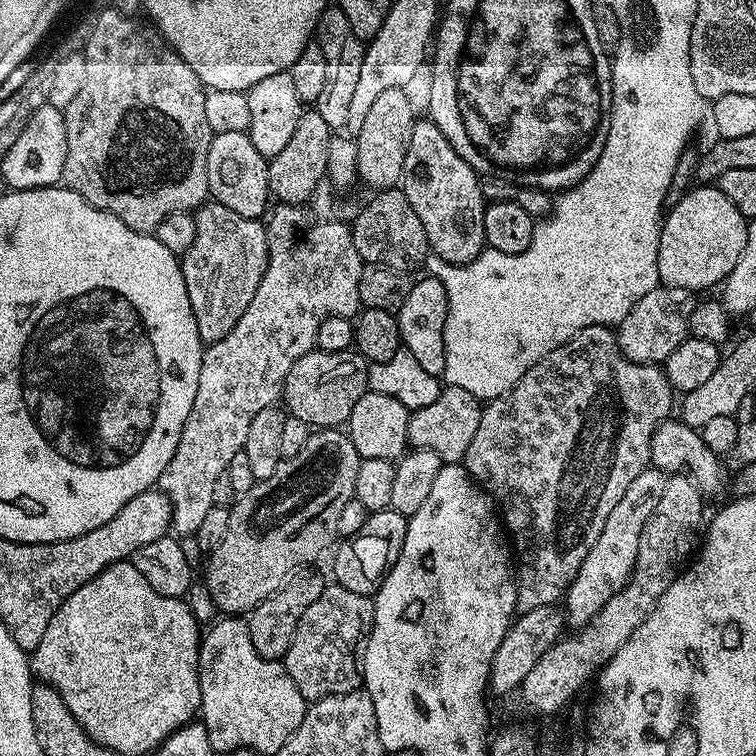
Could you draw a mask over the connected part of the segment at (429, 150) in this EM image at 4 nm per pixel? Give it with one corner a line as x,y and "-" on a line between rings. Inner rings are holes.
431,118
417,119
410,134
410,146
406,150
406,162
402,166
402,190
406,198
410,198
410,206
414,206
414,214
422,221
422,230
426,230
428,247
431,255
437,260
448,264
468,264
478,258
484,251
484,185
481,177
477,176
469,164
446,142
446,134
438,130

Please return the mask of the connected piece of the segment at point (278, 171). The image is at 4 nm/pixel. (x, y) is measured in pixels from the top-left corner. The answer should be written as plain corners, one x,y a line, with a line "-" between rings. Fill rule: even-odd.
306,110
300,115
290,143
268,162
268,191
279,203
297,206
309,203
315,187
327,177
327,151
333,135
333,128
326,126
322,114

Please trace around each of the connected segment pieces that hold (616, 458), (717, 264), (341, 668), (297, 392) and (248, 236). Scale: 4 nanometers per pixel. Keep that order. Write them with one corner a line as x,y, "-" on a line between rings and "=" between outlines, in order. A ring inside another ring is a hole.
595,324
586,326
586,330
578,330
570,342
558,346
546,358
542,358
511,388
502,393
497,400
489,400
483,405
478,422
478,430
470,441
470,450
466,450
463,465
473,480
488,493
502,517
503,527
514,545
514,556
518,561
515,569
516,577
516,606
520,612
538,610
538,606
554,604
565,599
568,587
574,582
578,570
582,570
582,562
586,562
586,554
594,550
594,542
598,542
598,534
602,534
602,526
606,526
606,518
610,518
610,510
626,494
626,486
642,474
644,468
650,464
650,438
656,427
664,420
669,419
674,393
670,382
666,378
663,367
659,364
639,364
633,360
627,360
616,341
615,331
609,325
=
696,186
685,191
676,205
667,209
660,225
658,274
660,284
669,288
685,288
700,294
703,288
723,285
734,270
742,246
746,246
748,220
722,194
718,186
=
332,582
324,587
318,599
306,609
306,614
298,618
298,626
294,630
294,638
290,642
290,650
283,658
284,669
294,678
294,686
311,702
321,700
334,694
346,694
357,691
362,684
362,668
358,663
358,653
365,643
366,637
372,631
371,599
362,594
354,594
354,590
346,590
346,586
=
312,349
298,358
284,381
282,402
285,411
312,428
345,425
354,405
368,386
368,361
355,350
326,352
=
209,199
195,209
196,237
194,246
186,250
180,260
182,278
186,278
186,294
190,294
190,306
194,310
194,318
198,322
198,334
205,345
218,342
234,330
238,318
250,306
250,298
254,298
254,290
258,290
258,282
262,282
262,274
266,274
268,261
268,230
260,220
242,218
242,214
234,214
234,210
226,210
218,201

